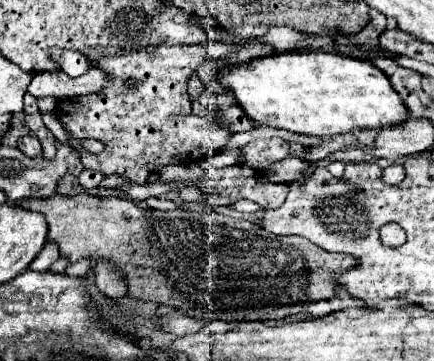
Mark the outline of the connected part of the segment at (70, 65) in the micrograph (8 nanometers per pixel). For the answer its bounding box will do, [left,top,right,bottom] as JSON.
[50,50,88,78]

